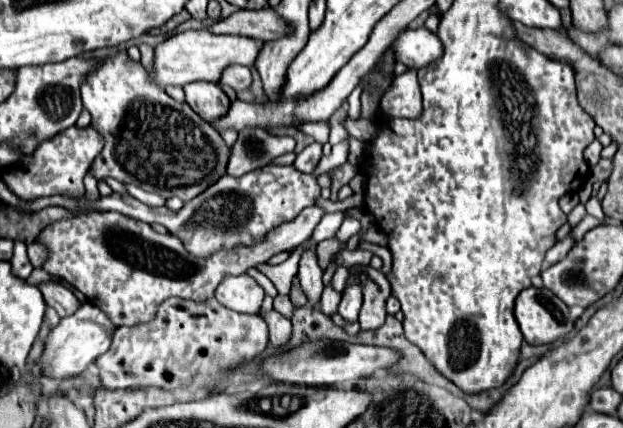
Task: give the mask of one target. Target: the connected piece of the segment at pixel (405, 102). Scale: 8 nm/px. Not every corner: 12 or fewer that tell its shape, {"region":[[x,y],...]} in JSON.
{"region":[[417,71],[393,79],[383,117],[421,115]]}

